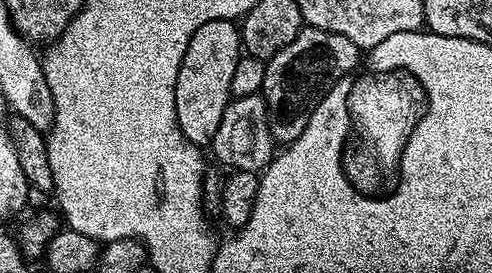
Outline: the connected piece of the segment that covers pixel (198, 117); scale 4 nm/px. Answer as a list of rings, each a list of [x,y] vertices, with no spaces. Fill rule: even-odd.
[[[231,19],[206,21],[206,25],[190,37],[178,69],[176,112],[182,133],[192,143],[211,144],[214,133],[218,133],[218,121],[222,121],[222,113],[226,113],[232,99],[230,80],[234,78],[234,65],[238,65],[241,54],[240,28]]]

